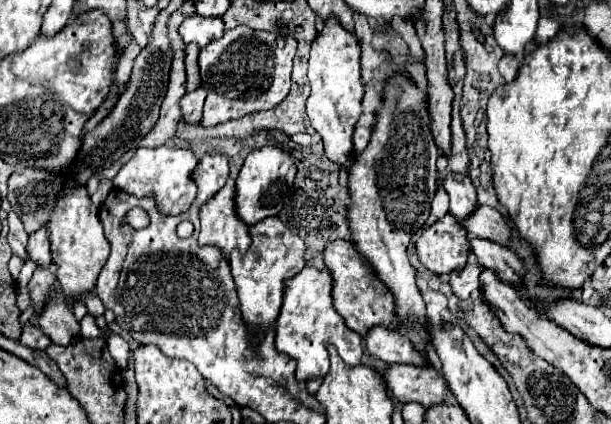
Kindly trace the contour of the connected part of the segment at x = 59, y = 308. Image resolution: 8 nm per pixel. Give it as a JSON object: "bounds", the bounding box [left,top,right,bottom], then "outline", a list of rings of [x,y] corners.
{"bounds":[37,288,79,346],"outline":[[[57,288],[57,296],[51,298],[37,320],[39,328],[45,336],[51,338],[57,346],[69,346],[79,338],[79,322],[73,316],[73,310],[67,306],[61,290]]]}

